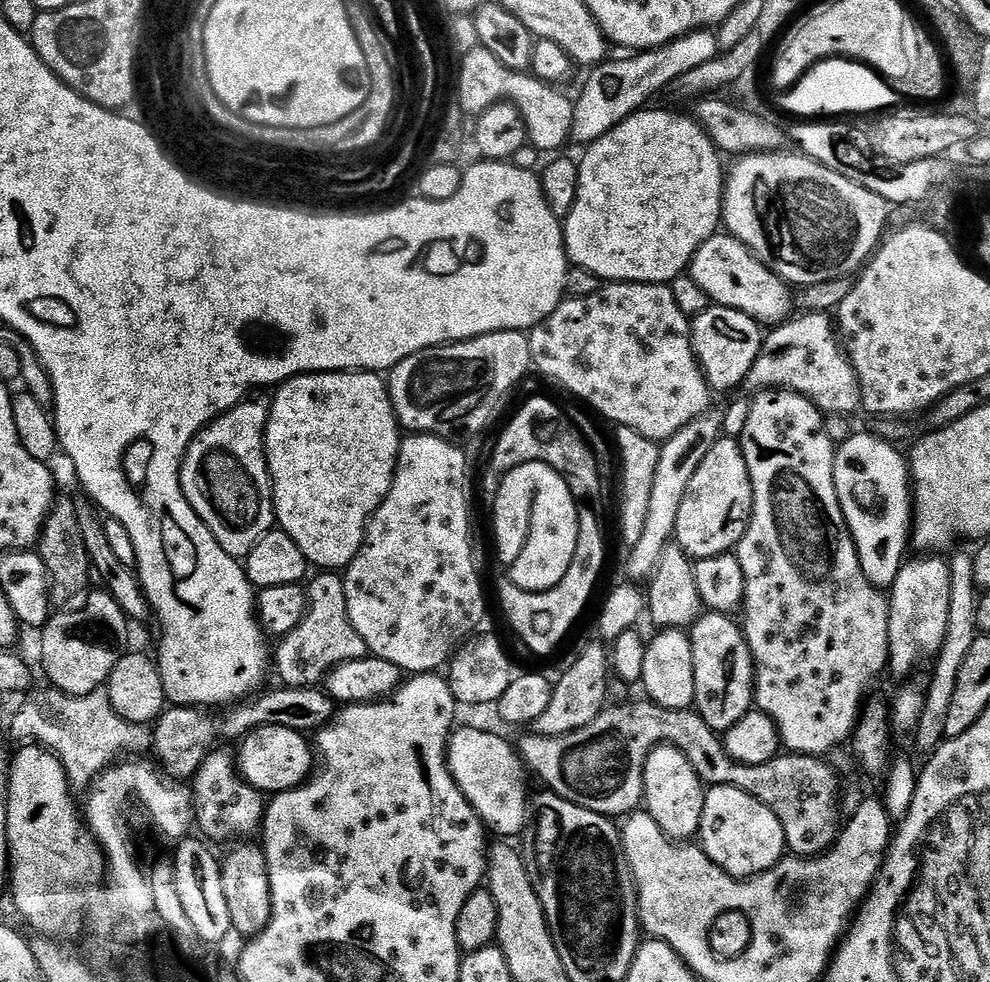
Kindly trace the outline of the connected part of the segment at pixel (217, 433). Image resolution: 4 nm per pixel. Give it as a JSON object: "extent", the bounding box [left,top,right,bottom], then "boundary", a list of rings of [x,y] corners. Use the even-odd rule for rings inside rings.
{"extent":[180,412,272,511],"boundary":[[[236,412],[238,422],[222,422],[222,417],[217,416],[214,420],[214,426],[210,426],[210,430],[201,429],[197,433],[196,437],[190,442],[188,449],[184,454],[184,459],[180,462],[180,468],[186,468],[186,470],[180,470],[180,485],[184,491],[184,497],[190,502],[190,506],[197,511],[200,509],[200,498],[202,498],[202,492],[200,492],[200,486],[198,486],[198,464],[200,464],[200,458],[202,454],[212,448],[212,446],[222,446],[222,448],[228,448],[236,454],[236,458],[242,460],[242,464],[248,468],[248,472],[254,476],[254,480],[258,482],[258,488],[262,492],[262,506],[271,506],[272,504],[272,479],[268,473],[268,459],[264,453],[264,431],[268,425],[268,412],[262,412],[262,418],[258,416],[244,416],[242,414],[250,414],[250,412]]]}

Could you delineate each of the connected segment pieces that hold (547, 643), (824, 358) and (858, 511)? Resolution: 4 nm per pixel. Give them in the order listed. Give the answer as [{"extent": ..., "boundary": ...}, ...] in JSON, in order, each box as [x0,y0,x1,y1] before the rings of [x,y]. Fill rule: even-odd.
[{"extent":[498,510,604,656],"boundary":[[[586,510],[580,512],[582,530],[580,531],[579,551],[574,551],[574,562],[567,577],[552,590],[525,595],[510,584],[498,589],[500,608],[508,619],[508,624],[520,635],[520,640],[536,656],[548,656],[568,636],[568,631],[576,624],[576,619],[584,612],[596,583],[600,580],[600,571],[604,568],[604,532],[596,521],[596,516]]]},{"extent":[759,310,862,413],"boundary":[[[816,310],[810,315],[813,316],[804,316],[801,320],[789,319],[767,333],[763,351],[780,353],[777,356],[761,355],[759,371],[764,371],[768,380],[776,379],[780,383],[777,385],[792,392],[801,392],[821,413],[852,412],[855,408],[859,409],[862,401],[856,372],[838,343],[833,321],[831,324],[823,311]]]},{"extent":[834,434,912,589],"boundary":[[[865,434],[852,436],[836,449],[834,462],[834,486],[838,494],[838,502],[842,506],[842,514],[848,523],[852,541],[860,555],[860,565],[866,578],[878,589],[891,589],[905,563],[904,551],[910,548],[910,525],[912,522],[912,497],[910,495],[910,468],[900,457],[900,452],[889,441],[879,436]]]}]

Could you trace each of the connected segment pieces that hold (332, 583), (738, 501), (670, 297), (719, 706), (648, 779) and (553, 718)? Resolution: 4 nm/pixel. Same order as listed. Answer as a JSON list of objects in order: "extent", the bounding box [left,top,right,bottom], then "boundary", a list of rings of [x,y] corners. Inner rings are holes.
[{"extent":[274,570,369,688],"boundary":[[[324,570],[316,575],[320,576],[313,575],[306,584],[309,606],[302,622],[274,648],[274,672],[280,675],[279,683],[285,688],[315,688],[323,685],[332,669],[369,655],[362,634],[358,634],[350,622],[343,575],[332,570]]]},{"extent":[674,438,752,561],"boundary":[[[721,438],[714,446],[710,446],[710,454],[702,458],[702,466],[694,470],[694,478],[690,478],[690,486],[686,486],[686,498],[682,498],[682,506],[678,506],[674,543],[693,561],[722,556],[735,549],[736,543],[746,534],[748,521],[751,518],[752,483],[750,482],[750,470],[746,466],[746,458],[740,449],[739,439]]]},{"extent":[528,282,714,442],"boundary":[[[608,282],[598,290],[598,294],[586,298],[565,298],[541,324],[531,329],[528,336],[530,350],[532,351],[532,363],[535,371],[542,375],[557,380],[564,388],[569,388],[580,400],[585,400],[596,412],[601,412],[608,420],[613,420],[613,425],[630,430],[638,430],[646,438],[657,442],[668,440],[678,430],[682,430],[690,422],[699,419],[709,411],[708,399],[714,396],[713,389],[709,388],[708,380],[704,377],[704,370],[696,359],[696,351],[692,349],[692,325],[690,318],[674,302],[674,294],[668,284],[634,284],[631,282]]]},{"extent":[690,611,756,734],"boundary":[[[705,611],[690,629],[694,654],[695,711],[717,734],[723,734],[742,719],[754,704],[756,669],[744,629],[731,615]]]},{"extent":[643,744,706,842],"boundary":[[[670,744],[653,748],[644,763],[644,802],[643,807],[658,822],[664,835],[673,842],[688,842],[700,831],[704,793],[706,785],[690,766],[686,754],[682,754]]]},{"extent":[534,644,610,736],"boundary":[[[600,644],[586,645],[581,650],[580,657],[561,674],[560,681],[555,681],[550,706],[546,706],[546,714],[542,714],[542,718],[538,718],[534,725],[535,735],[565,736],[577,732],[582,730],[582,726],[590,726],[590,722],[594,722],[594,718],[598,718],[604,711],[609,703],[610,656],[606,648],[603,648],[605,645]]]}]

